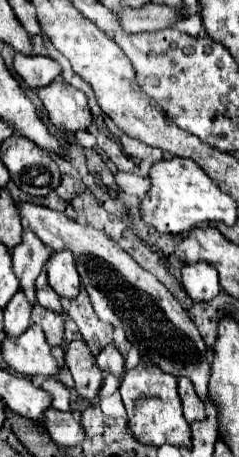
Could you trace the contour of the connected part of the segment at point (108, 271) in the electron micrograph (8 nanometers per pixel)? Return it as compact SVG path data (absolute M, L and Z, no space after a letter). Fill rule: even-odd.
M20 201L18 207L26 225L42 239L46 247L54 251L68 249L74 253L76 269L80 273L82 285L90 293L90 301L98 317L112 327L122 327L126 339L140 351L142 357L150 357L150 361L154 361L154 365L158 365L164 373L188 377L194 383L196 393L200 397L208 397L208 349L196 325L172 297L172 293L152 273L142 269L128 253L118 249L118 245L106 237L106 233L90 225L80 225L66 215L36 203Z

